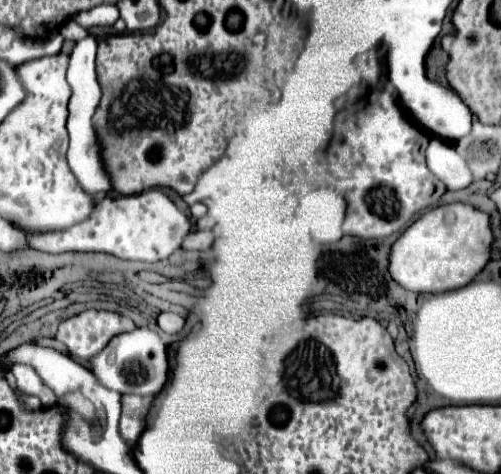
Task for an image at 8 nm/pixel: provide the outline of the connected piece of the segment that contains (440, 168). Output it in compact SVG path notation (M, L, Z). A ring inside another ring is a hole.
M431 142L427 148L429 170L447 186L447 190L461 190L473 182L467 160L445 142Z

